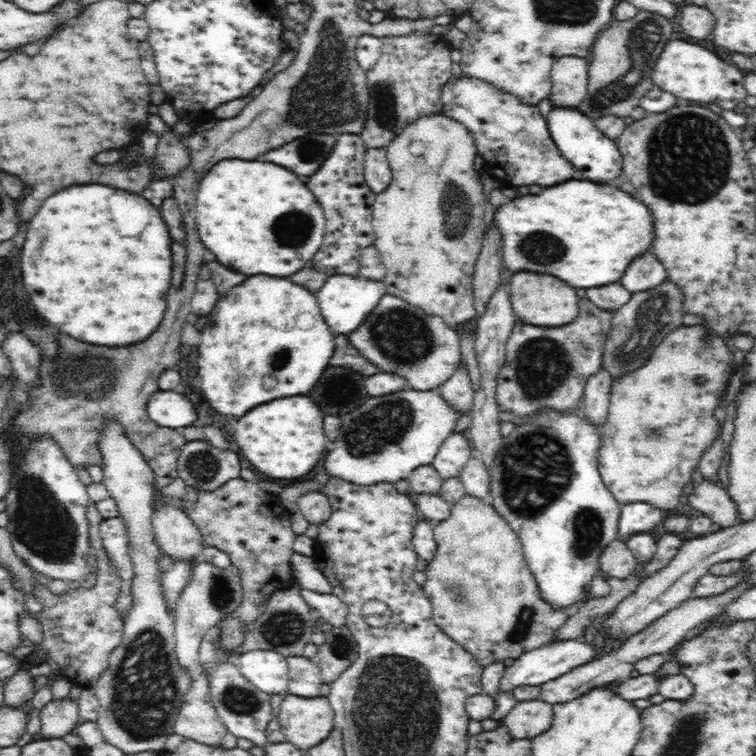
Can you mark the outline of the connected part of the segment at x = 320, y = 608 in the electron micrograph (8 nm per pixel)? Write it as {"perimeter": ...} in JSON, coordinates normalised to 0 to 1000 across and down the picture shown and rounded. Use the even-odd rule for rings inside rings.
{"perimeter":[[[402,779],[398,780],[398,788],[413,807],[421,810],[423,816],[431,820],[431,824],[439,825],[440,829],[458,824],[460,804],[440,783],[423,784]]]}

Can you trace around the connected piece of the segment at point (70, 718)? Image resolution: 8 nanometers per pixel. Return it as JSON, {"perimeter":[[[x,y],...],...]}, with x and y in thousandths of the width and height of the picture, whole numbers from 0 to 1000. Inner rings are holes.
{"perimeter":[[[93,922],[69,925],[53,942],[56,955],[50,976],[71,978],[93,971],[104,956],[103,929]]]}

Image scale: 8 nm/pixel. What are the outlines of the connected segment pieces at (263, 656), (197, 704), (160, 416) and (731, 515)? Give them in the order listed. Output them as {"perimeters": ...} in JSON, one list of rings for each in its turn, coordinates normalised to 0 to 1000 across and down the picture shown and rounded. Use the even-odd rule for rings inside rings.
{"perimeters":[[[[333,860],[319,865],[311,877],[316,888],[339,907],[354,918],[380,915],[380,870],[360,860]]],[[[267,888],[253,902],[243,918],[241,937],[230,958],[230,968],[272,987],[288,987],[299,974],[300,963],[288,948],[280,919],[275,890]]],[[[238,515],[209,516],[200,521],[193,545],[206,561],[234,569],[251,563],[261,554],[257,536]]],[[[934,634],[922,644],[913,644],[914,647],[909,648],[905,661],[915,672],[926,675],[931,681],[939,684],[942,690],[951,693],[955,700],[979,690],[975,688],[975,667],[950,636]]]]}

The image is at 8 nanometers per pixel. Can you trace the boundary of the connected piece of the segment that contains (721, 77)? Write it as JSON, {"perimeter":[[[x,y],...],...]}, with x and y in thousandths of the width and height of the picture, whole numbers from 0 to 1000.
{"perimeter":[[[886,53],[873,71],[865,87],[865,111],[881,122],[889,122],[894,131],[902,136],[947,138],[958,146],[978,147],[984,138],[989,123],[984,118],[984,98],[972,85],[966,86],[923,58]]]}

